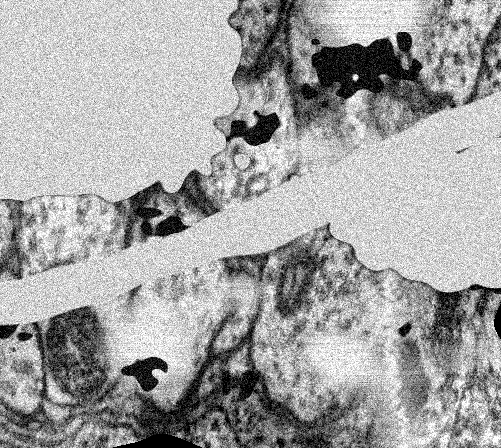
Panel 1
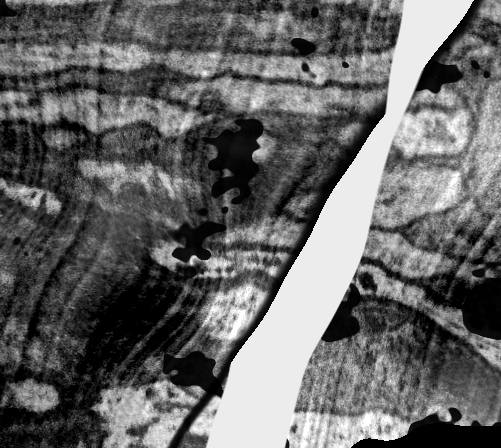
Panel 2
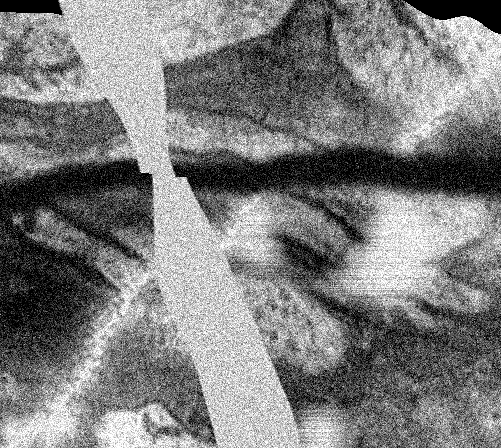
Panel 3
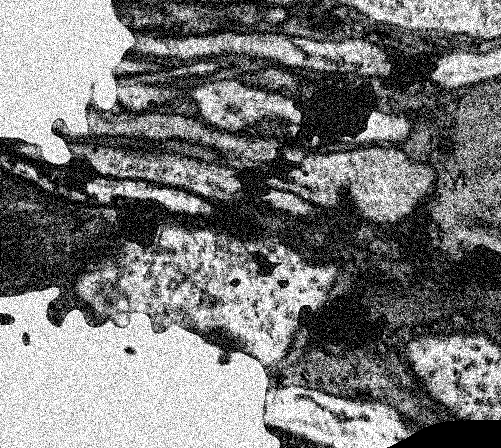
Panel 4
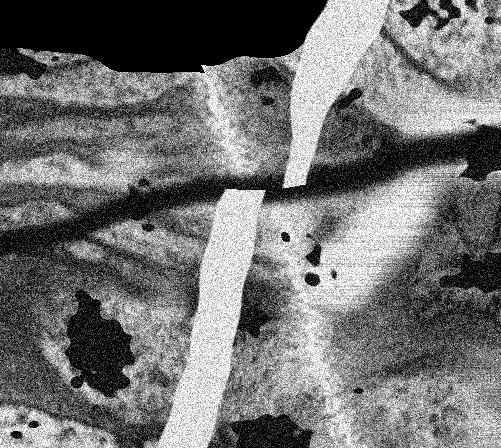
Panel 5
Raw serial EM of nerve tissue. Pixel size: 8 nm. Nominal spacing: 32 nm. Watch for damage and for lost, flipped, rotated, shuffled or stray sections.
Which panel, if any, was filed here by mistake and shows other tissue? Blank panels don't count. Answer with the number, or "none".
1

